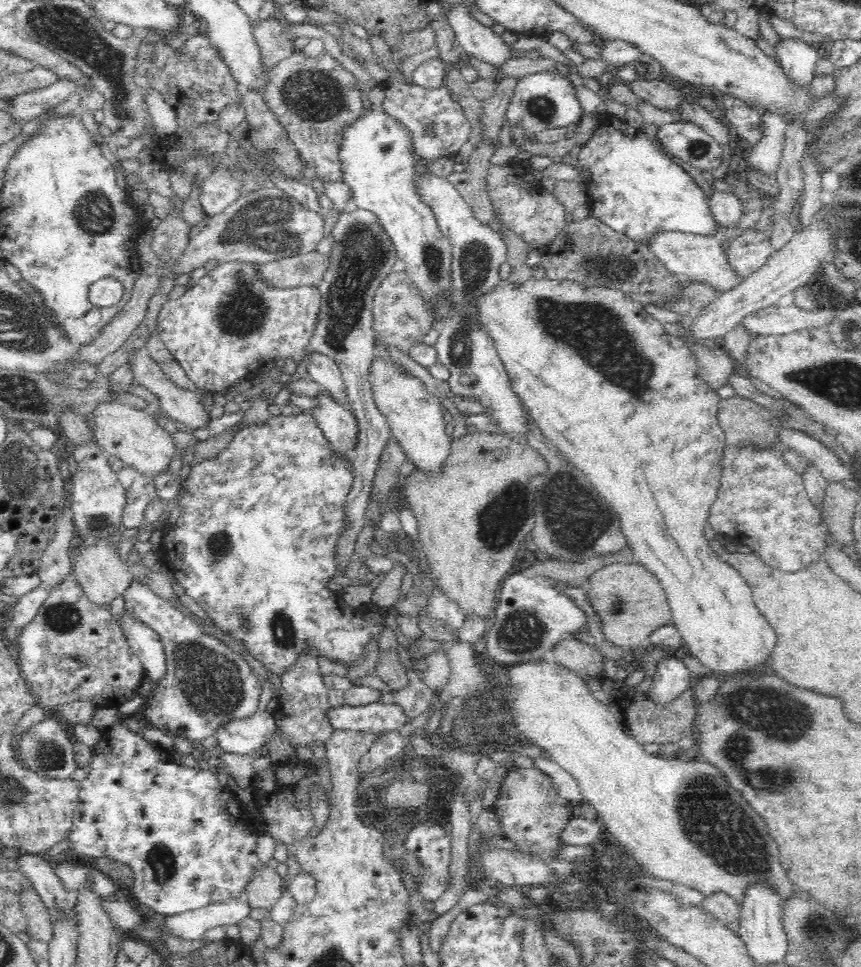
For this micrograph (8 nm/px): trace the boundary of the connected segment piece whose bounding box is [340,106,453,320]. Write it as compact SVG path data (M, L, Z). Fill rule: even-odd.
M376 106L366 109L366 114L345 133L340 150L344 171L342 182L350 187L352 200L358 208L368 209L378 216L396 247L400 267L421 290L434 320L438 304L451 300L453 295L453 254L433 212L415 193L411 178L416 172L414 164L417 159L411 148L408 129Z

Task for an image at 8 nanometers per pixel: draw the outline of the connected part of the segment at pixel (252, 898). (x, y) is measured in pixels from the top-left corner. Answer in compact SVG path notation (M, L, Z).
M264 863L245 888L250 908L272 908L280 900L283 886L284 879L277 868Z

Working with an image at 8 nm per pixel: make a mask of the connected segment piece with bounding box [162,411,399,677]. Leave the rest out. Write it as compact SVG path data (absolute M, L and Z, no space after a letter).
M296 411L290 416L272 415L266 423L252 423L239 430L228 448L222 450L216 458L202 460L202 462L194 465L189 476L181 484L176 505L170 512L170 518L162 525L166 533L166 558L164 558L164 562L170 566L170 570L176 572L177 582L184 587L185 594L196 600L206 612L206 616L214 622L214 626L223 632L227 632L236 640L240 640L241 645L249 651L249 654L258 660L265 670L272 672L274 676L281 677L282 674L286 674L288 668L292 664L296 664L298 658L304 656L306 652L314 658L318 658L318 661L323 658L323 660L329 660L333 664L354 668L366 658L368 654L366 646L368 644L372 644L374 640L379 640L380 634L384 634L388 628L394 632L399 630L395 626L395 621L390 622L389 619L386 619L385 622L378 622L378 624L372 622L370 620L370 603L368 606L364 604L361 608L350 608L344 599L342 590L336 591L328 588L328 584L336 576L345 575L345 571L340 570L338 553L336 552L338 552L338 542L348 528L346 502L348 502L347 496L355 476L353 470L353 460L339 456L332 443L324 435L324 431L318 426L318 421L314 415L308 411Z

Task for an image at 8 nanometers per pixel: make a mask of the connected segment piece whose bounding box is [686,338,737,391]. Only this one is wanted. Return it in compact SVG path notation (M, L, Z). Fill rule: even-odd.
M686 338L689 346L697 356L699 373L710 389L717 391L729 385L730 376L734 374L736 362L720 347L714 349L696 344L693 338Z

